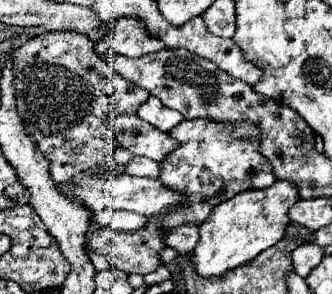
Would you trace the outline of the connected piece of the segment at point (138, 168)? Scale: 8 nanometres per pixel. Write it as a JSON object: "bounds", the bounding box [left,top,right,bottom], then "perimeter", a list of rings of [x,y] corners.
{"bounds":[125,157,159,179],"perimeter":[[[133,157],[127,165],[125,165],[125,173],[129,175],[137,175],[137,177],[151,177],[155,179],[159,175],[159,163],[147,157]]]}

